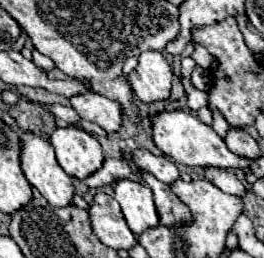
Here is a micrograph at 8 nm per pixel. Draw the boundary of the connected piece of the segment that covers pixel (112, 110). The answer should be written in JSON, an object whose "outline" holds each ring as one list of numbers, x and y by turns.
{"outline":[[93,92,77,94,69,102,83,120,99,124,107,134,121,130,121,108,117,102]]}

